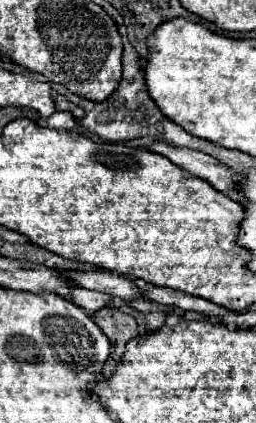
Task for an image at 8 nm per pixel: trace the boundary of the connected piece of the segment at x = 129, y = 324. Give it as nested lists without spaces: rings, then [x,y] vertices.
[[[103,308],[103,310],[97,310],[93,314],[93,320],[95,324],[105,332],[105,336],[109,338],[111,342],[111,356],[107,360],[107,366],[105,366],[105,376],[109,378],[111,376],[111,370],[115,368],[115,364],[123,358],[123,352],[125,352],[125,346],[131,338],[137,338],[139,332],[137,332],[137,322],[133,316],[127,316],[123,312],[119,312],[117,308]]]

